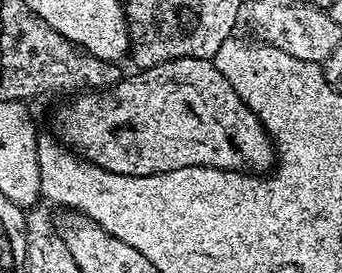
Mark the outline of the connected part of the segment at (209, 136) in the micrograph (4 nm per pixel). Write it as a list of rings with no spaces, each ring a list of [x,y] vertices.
[[[183,57],[182,59],[174,59],[166,63],[158,63],[149,69],[140,69],[136,74],[125,76],[123,81],[119,81],[114,87],[116,93],[116,101],[112,95],[101,95],[96,91],[84,91],[79,94],[77,101],[72,101],[60,113],[60,133],[58,137],[67,148],[75,151],[83,156],[85,161],[93,161],[98,167],[102,167],[106,171],[114,171],[118,175],[134,175],[135,177],[149,177],[155,173],[169,173],[170,171],[178,171],[182,167],[198,167],[199,165],[209,165],[215,169],[235,169],[237,171],[247,171],[253,175],[264,175],[269,172],[276,164],[276,146],[273,145],[271,137],[264,129],[264,124],[258,119],[258,115],[254,115],[254,111],[250,111],[250,107],[246,107],[246,103],[242,103],[242,99],[234,91],[234,87],[230,87],[230,79],[226,79],[226,75],[222,75],[222,71],[218,71],[218,67],[214,67],[214,63],[206,57]]]

